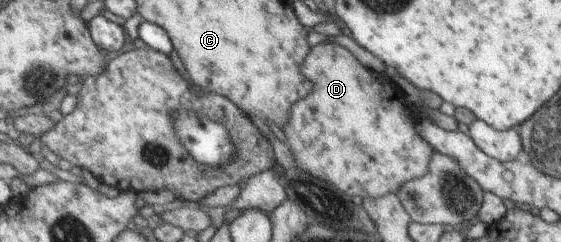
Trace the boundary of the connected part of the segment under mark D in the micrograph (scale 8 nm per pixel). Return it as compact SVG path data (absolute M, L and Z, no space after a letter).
M321 42L310 47L301 64L301 74L313 82L313 92L293 104L282 130L299 170L327 180L350 197L359 196L362 199L397 193L405 182L427 174L434 148L415 130L419 112L412 110L402 90L387 76L361 66L349 50L333 42Z

